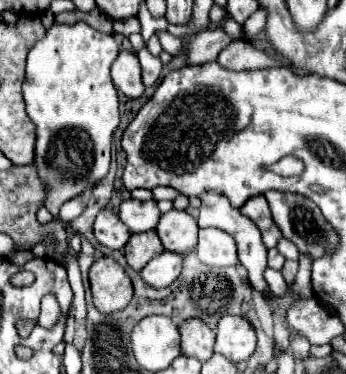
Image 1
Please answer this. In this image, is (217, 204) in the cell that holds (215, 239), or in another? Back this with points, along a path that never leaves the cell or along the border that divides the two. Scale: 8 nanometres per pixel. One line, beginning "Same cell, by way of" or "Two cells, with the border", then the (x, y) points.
Two cells, with the border (199, 229), (219, 228), (232, 236), (236, 243), (238, 264)

